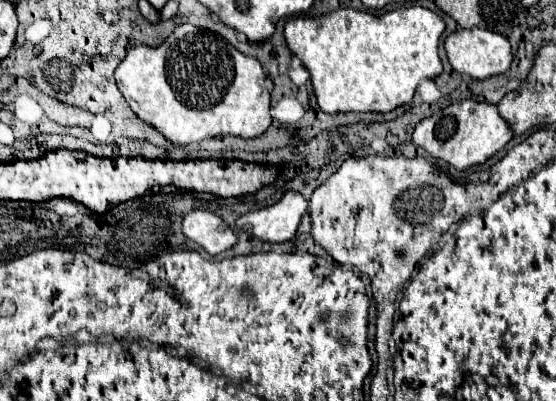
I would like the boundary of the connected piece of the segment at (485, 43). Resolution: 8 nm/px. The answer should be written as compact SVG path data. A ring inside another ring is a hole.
M459 28L451 36L447 36L445 50L447 50L447 58L449 58L451 66L459 74L465 74L465 76L475 78L475 80L485 80L485 78L503 74L513 62L509 40L503 34L497 34L497 32L491 32L491 30L483 30L483 28L469 28L469 30Z

